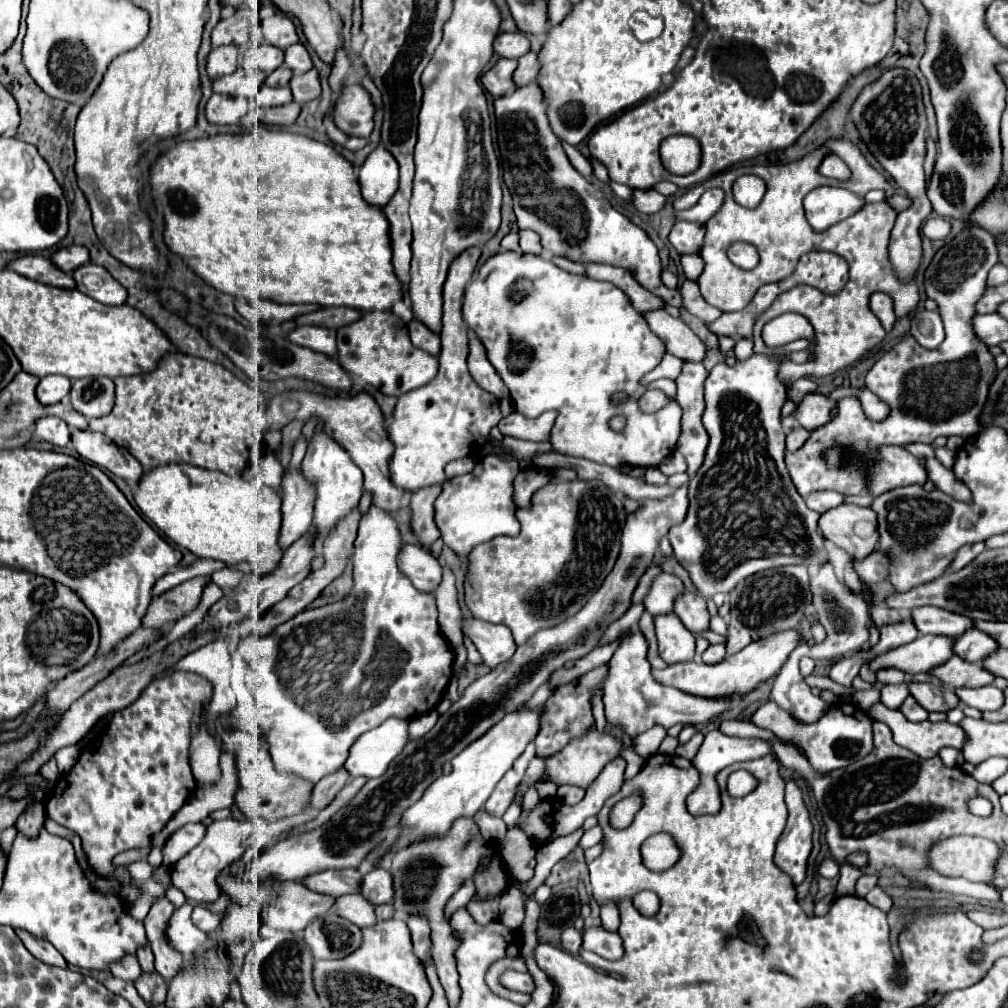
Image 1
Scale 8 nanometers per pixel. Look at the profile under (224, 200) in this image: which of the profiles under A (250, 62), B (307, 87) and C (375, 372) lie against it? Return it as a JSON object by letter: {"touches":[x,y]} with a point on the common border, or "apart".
{"A":"apart","B":"apart","C":{"touches":[376,310]}}

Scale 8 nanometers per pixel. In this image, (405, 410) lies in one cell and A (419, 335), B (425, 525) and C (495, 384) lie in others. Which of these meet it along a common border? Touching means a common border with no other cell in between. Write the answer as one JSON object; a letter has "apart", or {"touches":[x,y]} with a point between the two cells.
{"A":{"touches":[439,345]},"B":{"touches":[426,487]},"C":{"touches":[473,377]}}

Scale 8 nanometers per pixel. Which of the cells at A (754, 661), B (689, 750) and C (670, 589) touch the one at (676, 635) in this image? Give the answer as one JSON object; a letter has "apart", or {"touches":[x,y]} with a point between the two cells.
{"A":{"touches":[681,661]},"B":"apart","C":{"touches":[663,613]}}

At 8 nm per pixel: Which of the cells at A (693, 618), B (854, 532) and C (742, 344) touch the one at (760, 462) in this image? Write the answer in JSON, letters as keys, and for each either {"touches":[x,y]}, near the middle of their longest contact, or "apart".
{"A":{"touches":[701,595]},"B":{"touches":[818,530]},"C":{"touches":[746,358]}}

